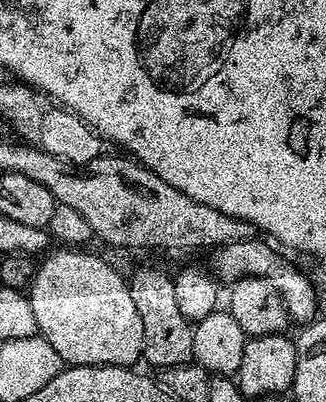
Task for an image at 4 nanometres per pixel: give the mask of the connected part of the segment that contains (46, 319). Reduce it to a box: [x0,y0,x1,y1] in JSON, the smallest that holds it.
[29,248,143,367]

